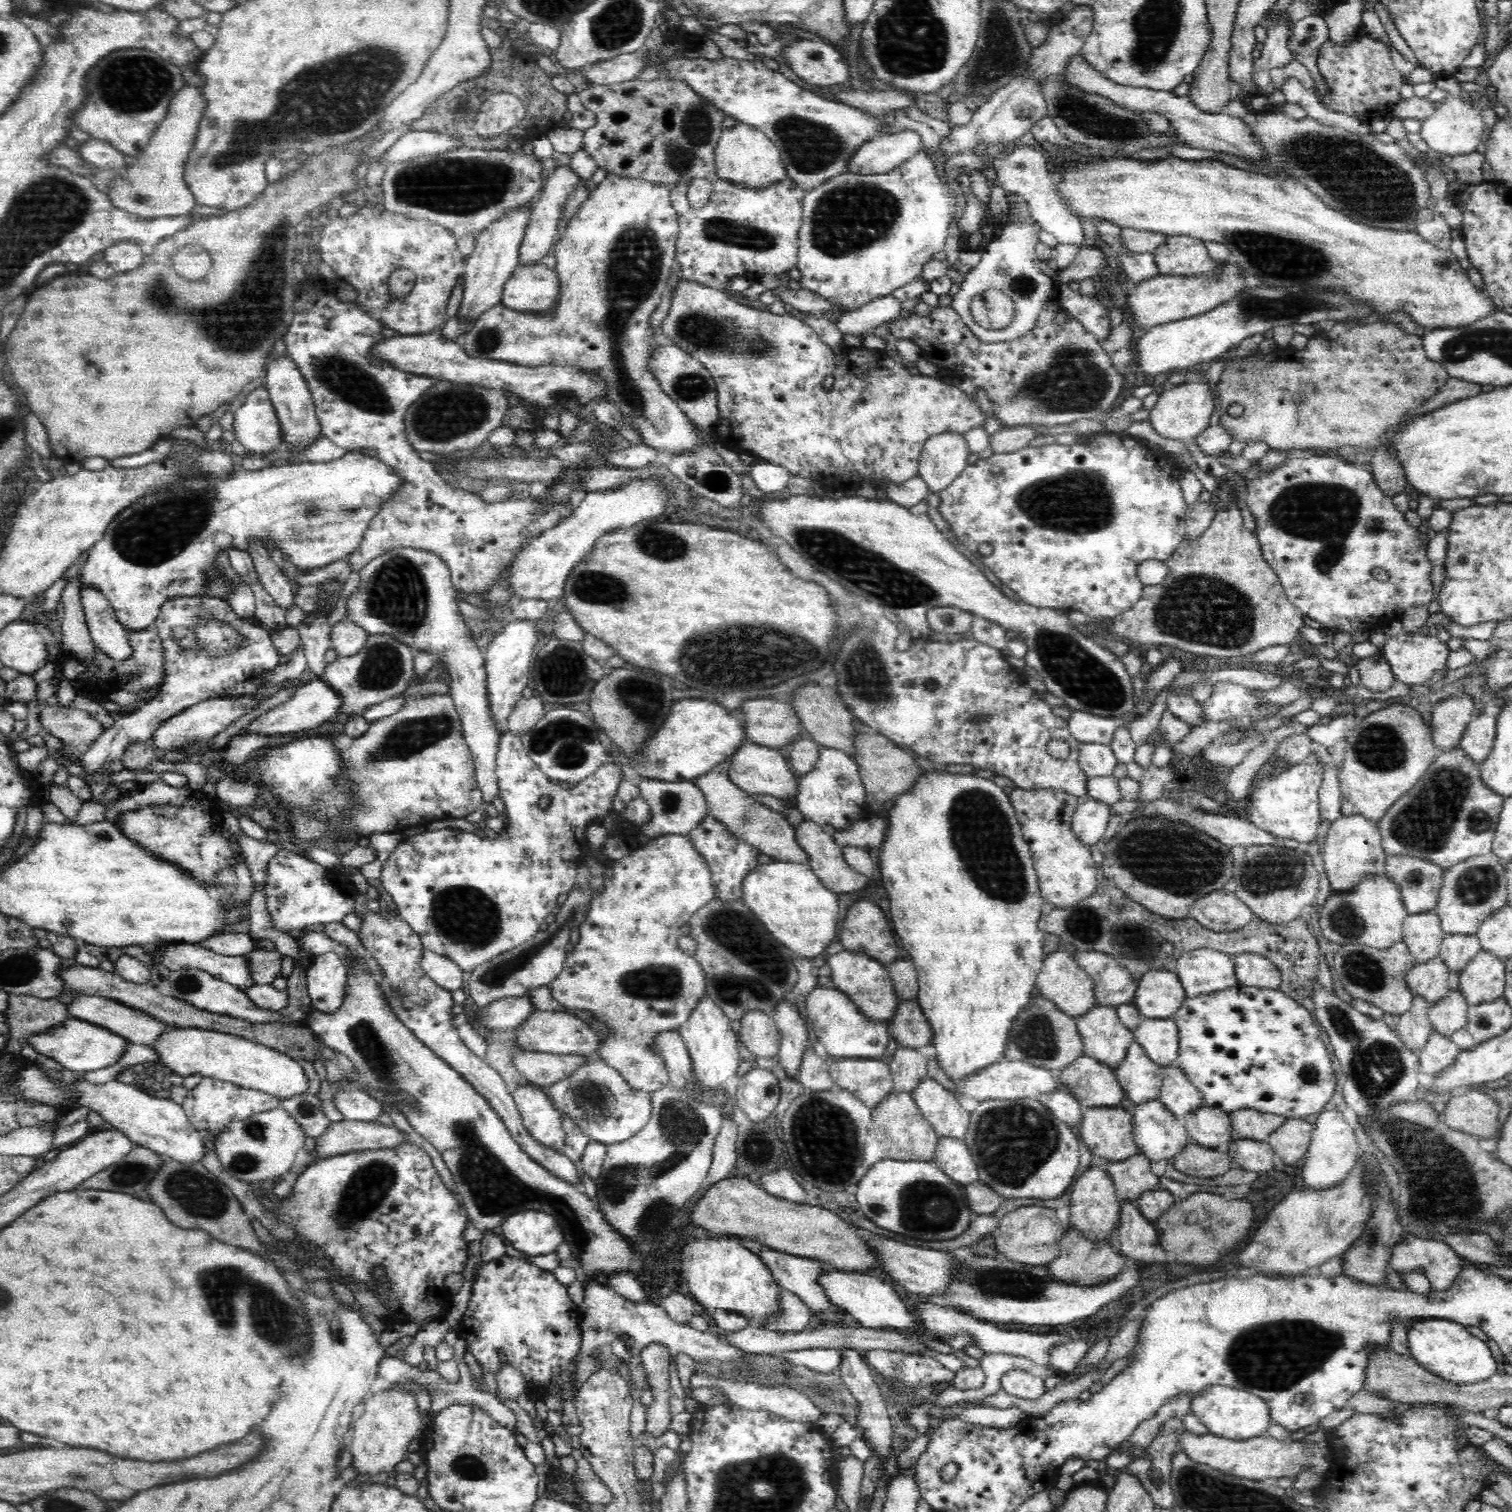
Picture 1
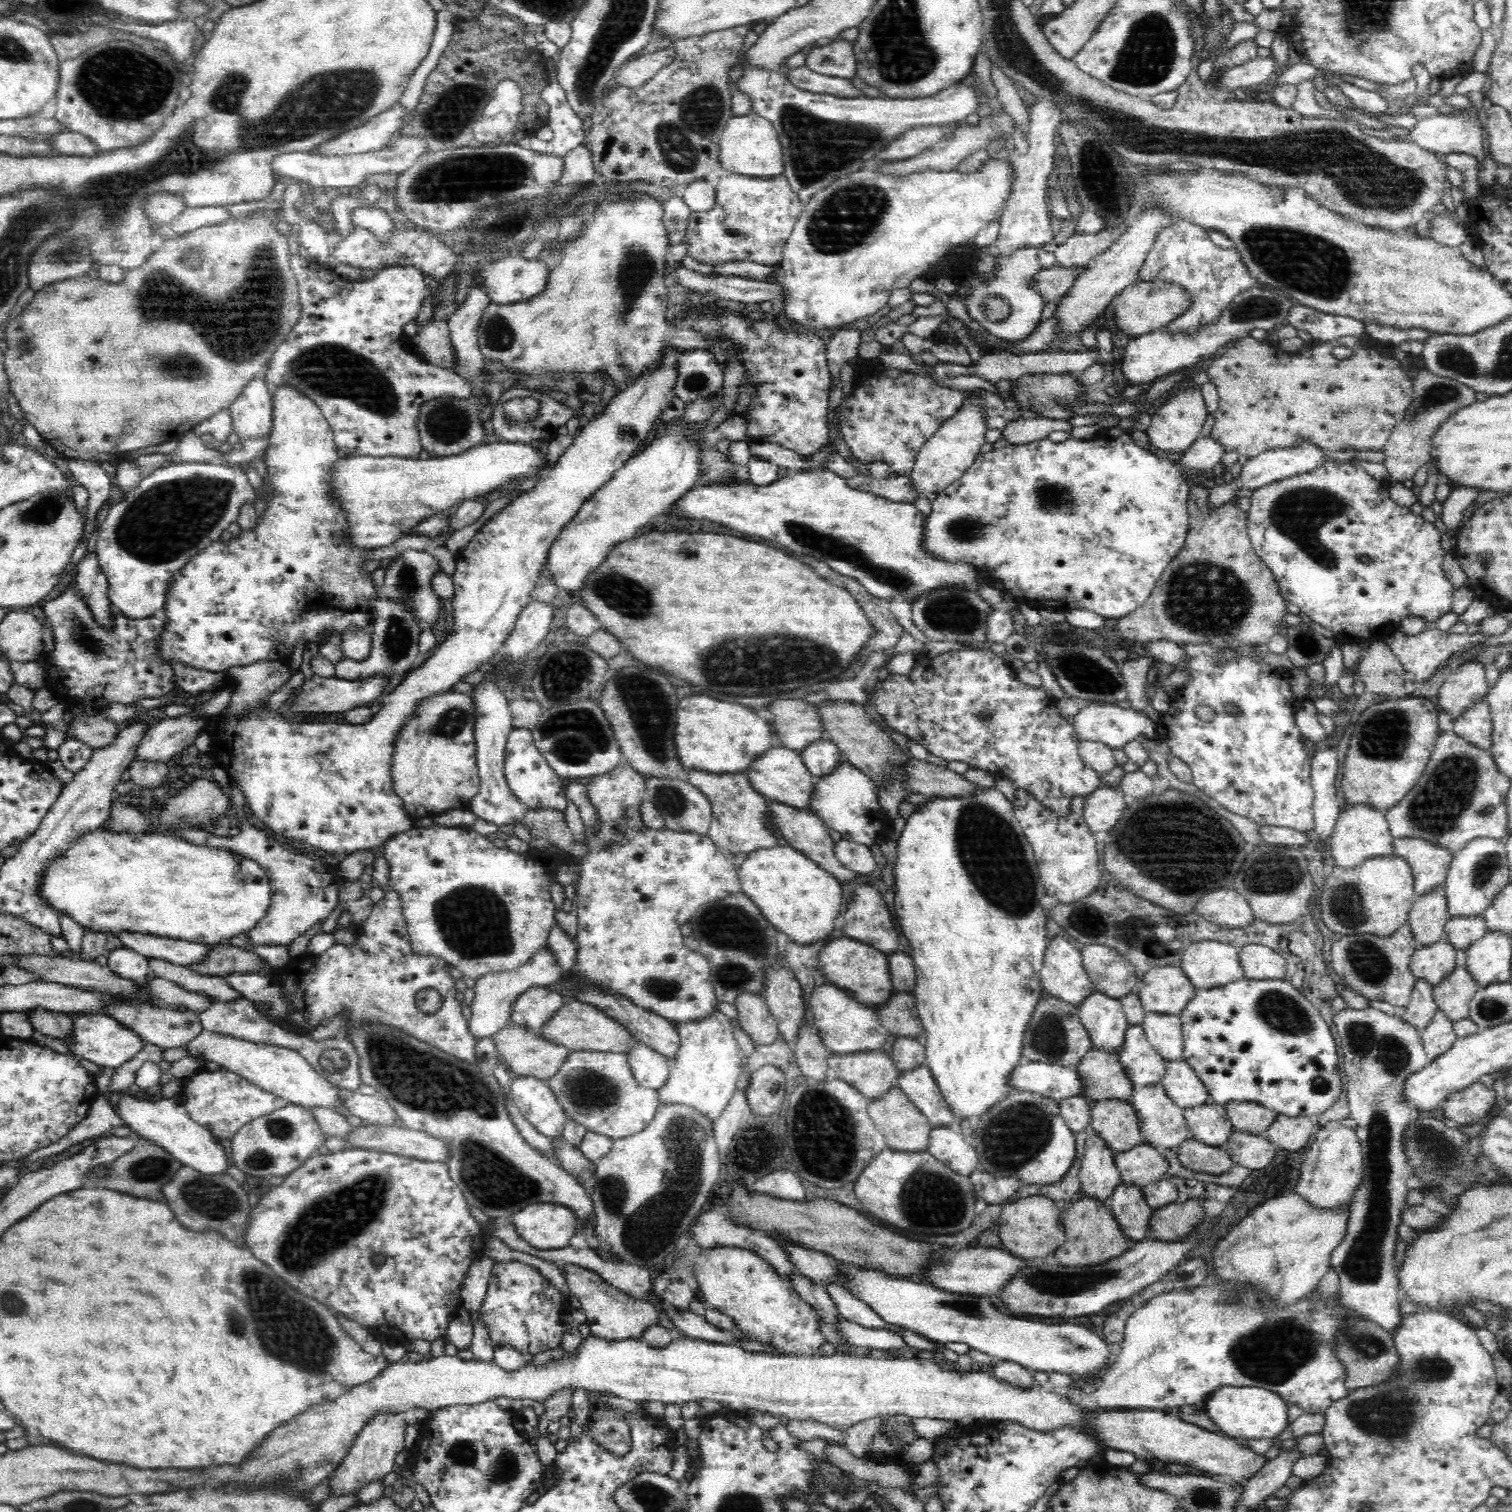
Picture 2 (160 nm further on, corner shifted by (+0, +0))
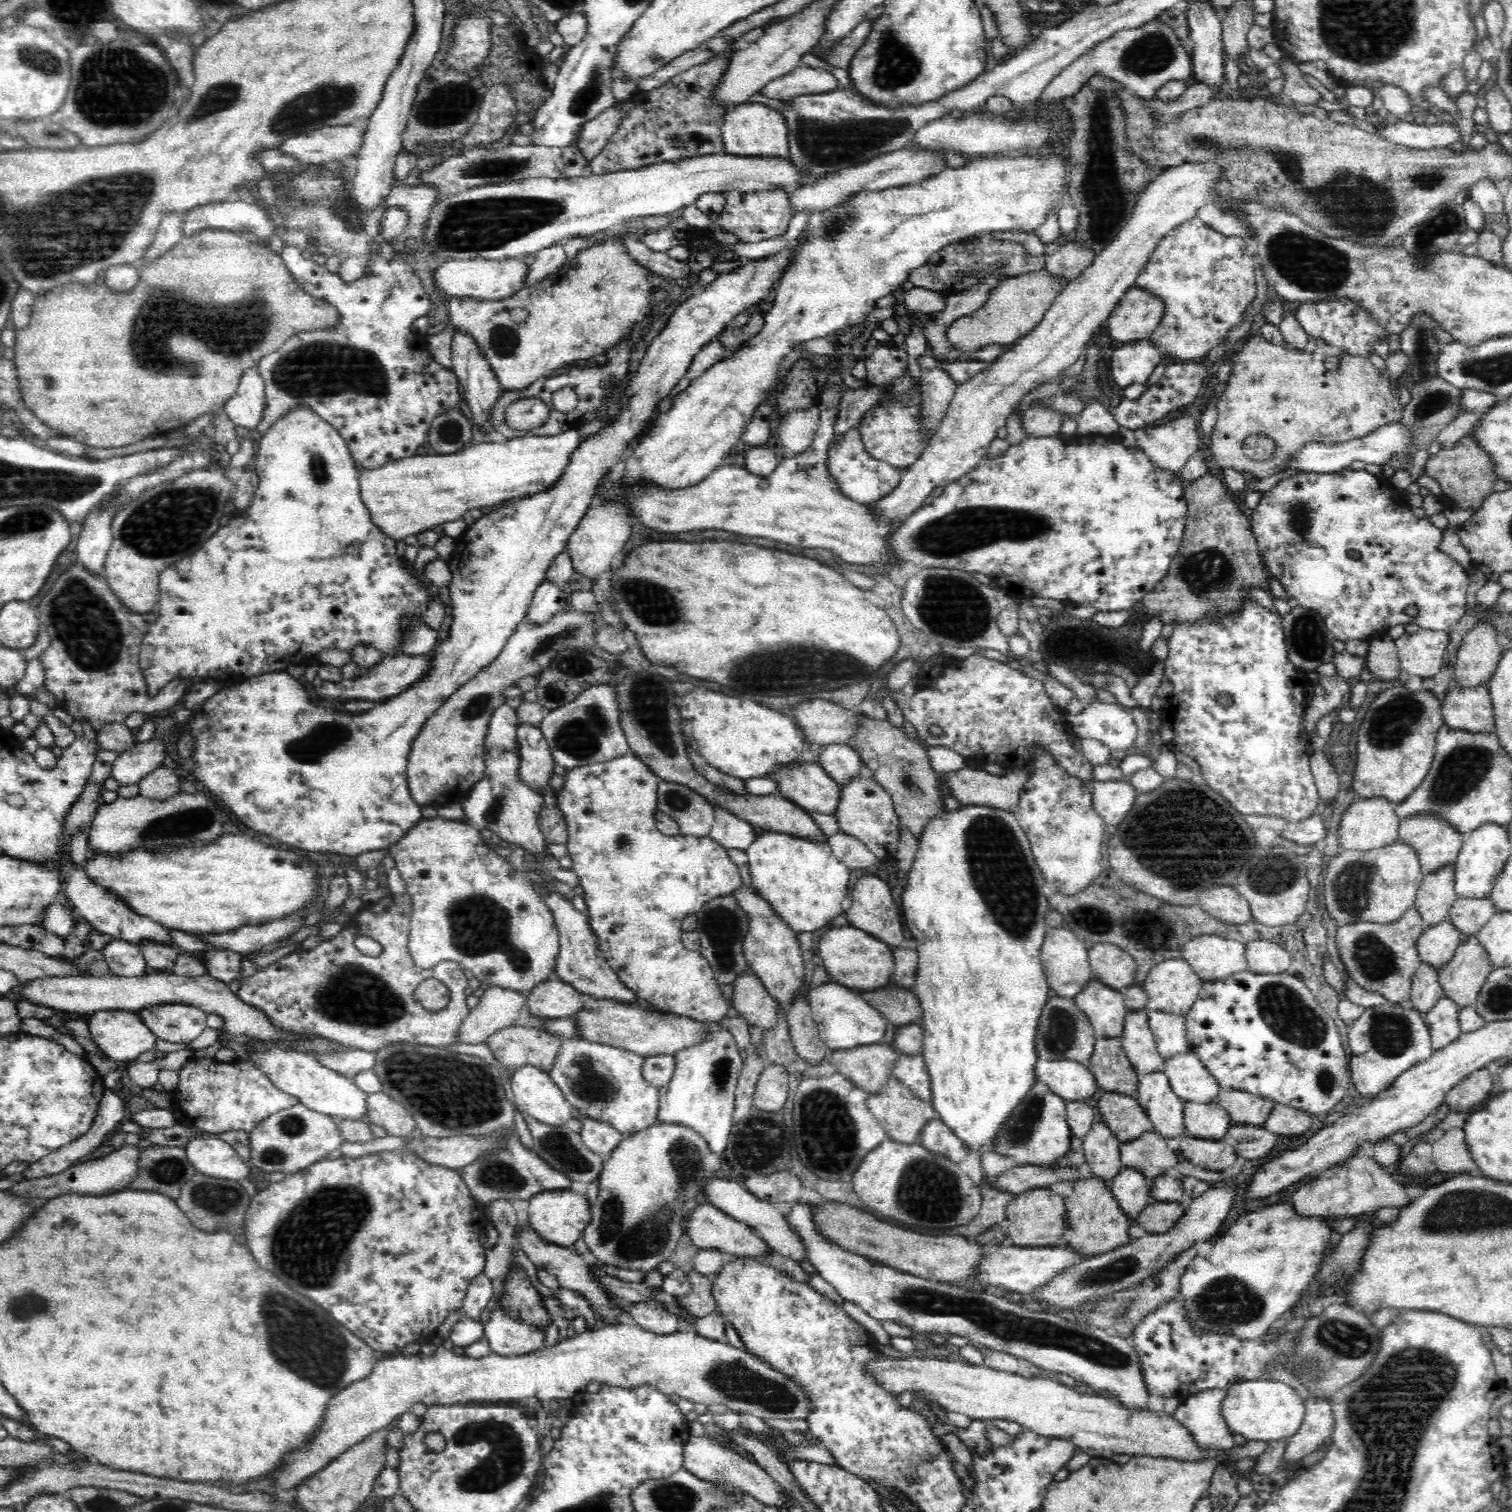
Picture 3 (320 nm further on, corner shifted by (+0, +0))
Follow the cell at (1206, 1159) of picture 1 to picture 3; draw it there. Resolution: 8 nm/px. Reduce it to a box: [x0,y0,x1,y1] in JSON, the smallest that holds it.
[1179,1137,1237,1170]

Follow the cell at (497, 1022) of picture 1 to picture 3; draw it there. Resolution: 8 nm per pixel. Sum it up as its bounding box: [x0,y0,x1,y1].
[527,979,584,1019]

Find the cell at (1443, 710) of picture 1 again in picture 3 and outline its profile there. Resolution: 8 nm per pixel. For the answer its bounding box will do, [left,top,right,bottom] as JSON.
[1451,622,1502,687]

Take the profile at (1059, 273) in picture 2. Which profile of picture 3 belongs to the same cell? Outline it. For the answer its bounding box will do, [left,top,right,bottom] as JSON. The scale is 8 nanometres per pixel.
[946,268,1068,355]

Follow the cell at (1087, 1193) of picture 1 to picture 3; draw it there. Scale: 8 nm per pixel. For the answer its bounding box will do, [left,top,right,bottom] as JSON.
[1083,1118,1123,1183]

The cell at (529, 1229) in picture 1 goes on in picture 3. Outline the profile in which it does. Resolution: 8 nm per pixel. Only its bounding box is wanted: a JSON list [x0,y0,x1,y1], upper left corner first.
[528,1190,592,1247]

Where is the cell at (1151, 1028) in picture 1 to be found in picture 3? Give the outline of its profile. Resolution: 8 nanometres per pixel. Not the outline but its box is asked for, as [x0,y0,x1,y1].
[1147,1009,1189,1059]

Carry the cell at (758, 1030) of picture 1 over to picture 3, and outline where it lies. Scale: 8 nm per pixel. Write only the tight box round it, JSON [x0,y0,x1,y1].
[731,971,777,1030]

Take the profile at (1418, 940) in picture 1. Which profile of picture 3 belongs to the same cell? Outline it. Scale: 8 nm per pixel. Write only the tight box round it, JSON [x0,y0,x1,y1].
[1415,865,1457,927]

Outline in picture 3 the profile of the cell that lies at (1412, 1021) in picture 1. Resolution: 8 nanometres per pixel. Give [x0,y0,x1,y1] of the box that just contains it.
[1410,963,1445,1014]

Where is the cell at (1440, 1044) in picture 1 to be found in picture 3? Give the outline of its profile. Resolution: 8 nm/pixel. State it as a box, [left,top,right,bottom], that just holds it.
[1424,996,1463,1051]

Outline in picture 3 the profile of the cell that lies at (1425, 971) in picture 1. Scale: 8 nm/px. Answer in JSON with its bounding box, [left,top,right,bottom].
[1417,919,1462,967]

